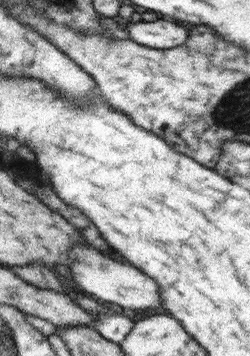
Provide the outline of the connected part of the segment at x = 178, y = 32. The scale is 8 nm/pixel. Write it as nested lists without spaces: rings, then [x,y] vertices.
[[[164,19],[128,24],[127,32],[130,39],[136,43],[144,43],[146,47],[152,49],[172,49],[178,45],[184,45],[189,33],[184,27]]]

